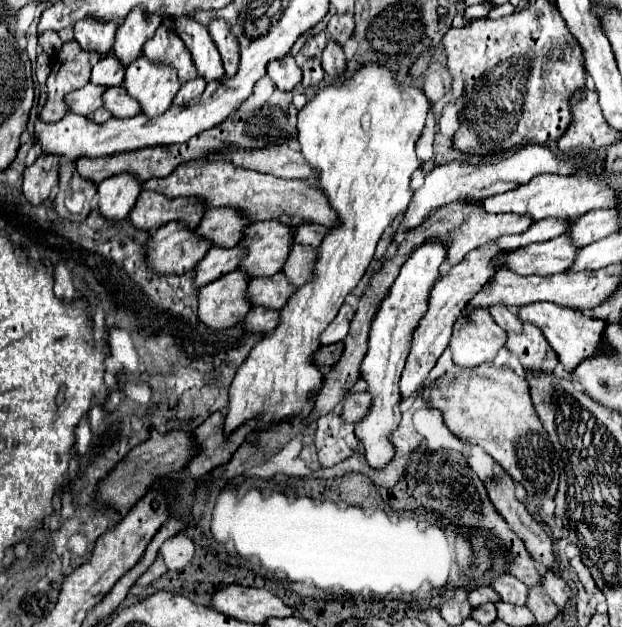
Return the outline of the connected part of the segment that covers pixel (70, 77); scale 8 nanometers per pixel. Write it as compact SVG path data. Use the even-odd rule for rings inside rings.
M76 40L64 42L60 54L54 60L52 72L46 80L48 98L40 112L40 118L44 122L58 122L60 118L66 116L68 112L66 96L90 82L92 70L90 58L92 52L82 50L82 46Z

